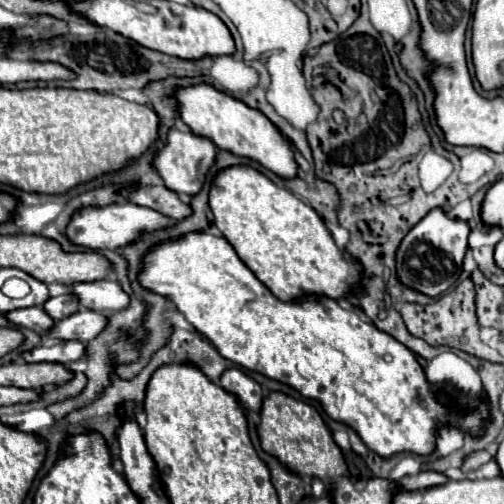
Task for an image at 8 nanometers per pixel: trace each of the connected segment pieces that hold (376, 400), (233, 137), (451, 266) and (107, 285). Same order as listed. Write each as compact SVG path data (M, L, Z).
M191 232L177 242L163 242L145 256L145 268L139 282L167 296L177 310L205 336L223 358L259 372L271 380L295 388L301 396L317 400L329 418L351 426L369 450L381 458L391 458L399 452L413 452L429 456L435 452L439 424L453 426L471 438L481 438L491 420L489 396L485 390L479 394L461 392L451 384L437 388L425 378L423 366L415 354L373 324L363 322L355 312L343 310L331 298L305 298L303 302L281 302L269 288L243 264L233 246L225 238L215 238L209 232Z
M199 84L191 88L177 90L179 100L179 112L185 124L199 136L205 136L217 144L217 148L227 150L235 156L245 156L255 162L259 162L263 168L271 170L279 178L295 178L297 176L297 160L293 152L293 144L287 136L281 134L281 130L259 110L249 108L237 98L231 98L225 92L215 90L213 86Z
M433 208L425 218L421 218L409 234L403 238L397 250L397 276L405 286L411 286L427 296L439 296L449 290L461 276L463 256L469 250L469 222L451 218L443 208Z
M99 280L89 284L79 282L73 284L73 292L77 294L81 306L103 314L113 314L129 306L129 296L113 280Z

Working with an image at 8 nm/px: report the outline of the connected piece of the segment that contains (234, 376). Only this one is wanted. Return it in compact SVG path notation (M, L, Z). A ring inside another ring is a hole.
M237 368L225 370L225 374L221 376L221 386L223 386L225 392L237 396L241 406L245 406L245 408L249 408L253 412L261 410L263 390L253 378L249 378L241 370L237 370Z

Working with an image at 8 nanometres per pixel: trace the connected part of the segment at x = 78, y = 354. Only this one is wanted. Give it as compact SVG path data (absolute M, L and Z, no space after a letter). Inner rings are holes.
M71 340L71 342L61 342L57 346L37 346L33 352L25 352L23 358L27 362L79 362L85 356L85 344Z

